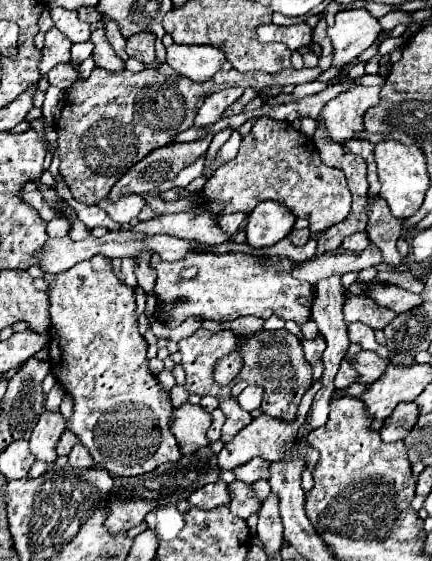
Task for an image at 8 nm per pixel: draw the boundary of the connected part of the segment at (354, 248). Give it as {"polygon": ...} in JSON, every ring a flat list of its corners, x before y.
{"polygon":[[359,232,359,234,353,234,347,240,343,240,341,250,345,250,345,252,363,252,369,244,371,244,369,236,365,232]]}

